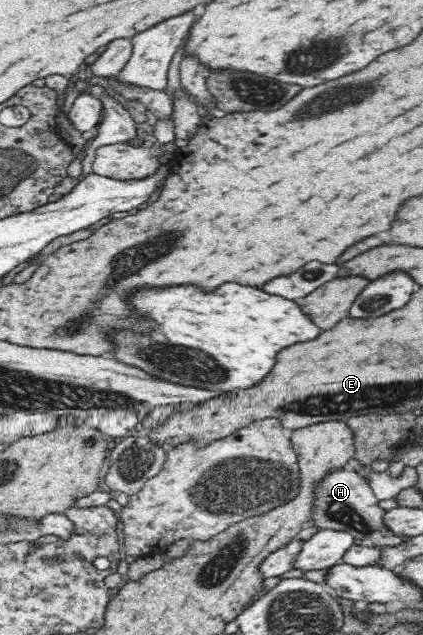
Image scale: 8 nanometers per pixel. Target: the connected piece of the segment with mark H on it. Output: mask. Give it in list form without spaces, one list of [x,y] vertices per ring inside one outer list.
[[[345,467],[331,469],[319,483],[315,483],[313,495],[313,511],[307,525],[321,530],[349,532],[357,539],[371,539],[378,547],[383,545],[399,545],[407,541],[407,537],[393,536],[391,530],[383,526],[383,515],[386,511],[377,506],[377,498],[370,482],[359,473]]]

